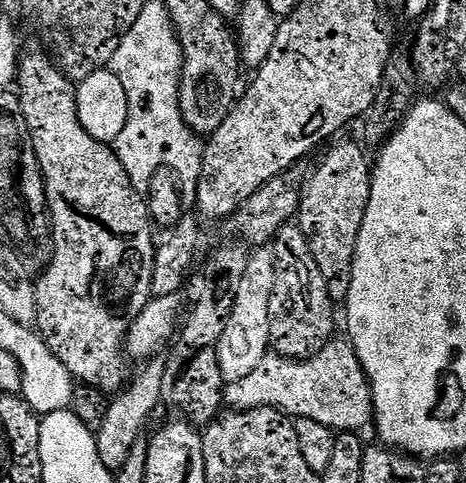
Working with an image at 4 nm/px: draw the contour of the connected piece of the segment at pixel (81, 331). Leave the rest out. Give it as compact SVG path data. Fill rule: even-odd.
M39 51L27 53L20 62L17 78L19 107L42 169L47 210L51 217L52 257L42 270L41 279L35 281L39 311L37 325L47 346L55 352L57 359L61 359L76 382L84 381L111 395L122 390L125 385L123 380L127 377L129 364L125 356L127 334L153 298L152 281L157 248L153 235L155 229L146 196L133 187L132 179L114 148L104 141L93 139L85 131L77 115L76 84L73 81L71 83L52 58L48 57ZM121 219L129 219L129 227L121 227Z

